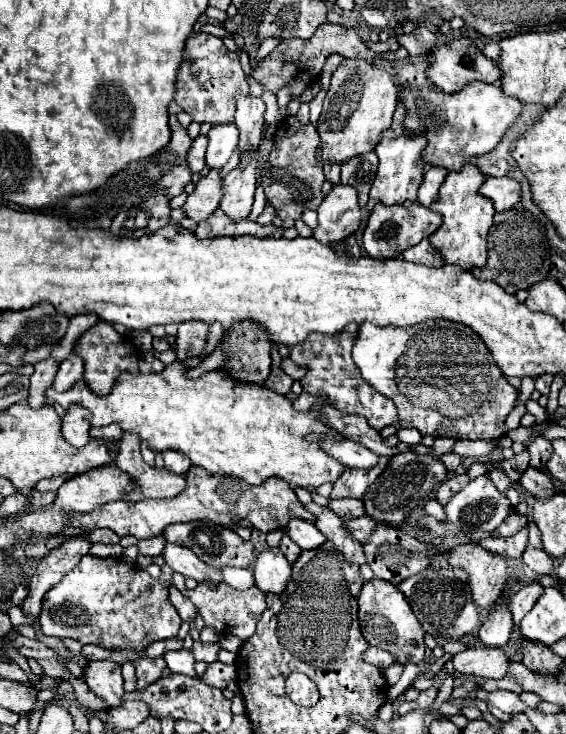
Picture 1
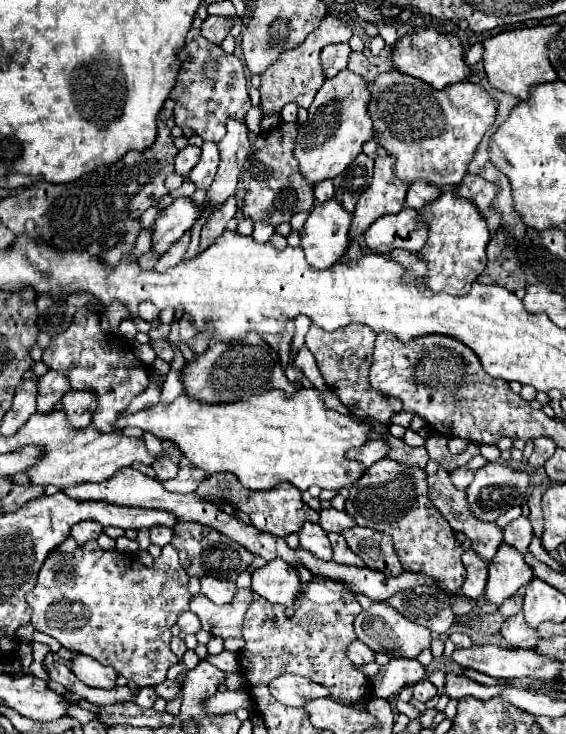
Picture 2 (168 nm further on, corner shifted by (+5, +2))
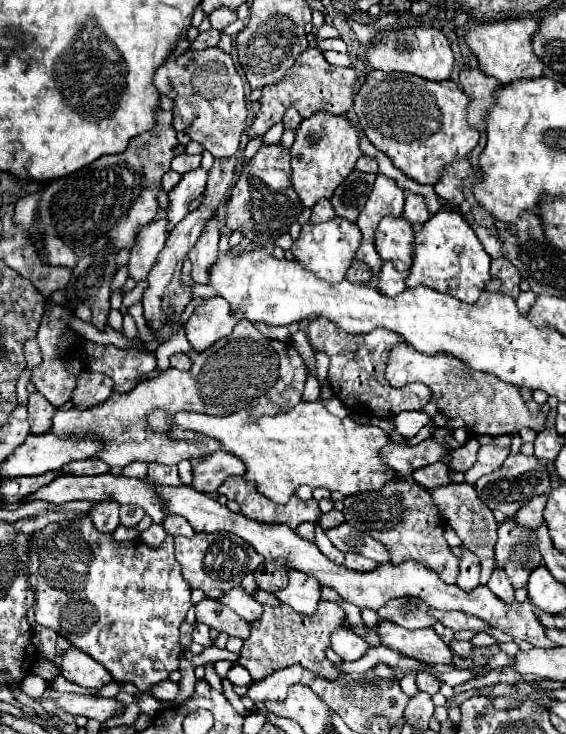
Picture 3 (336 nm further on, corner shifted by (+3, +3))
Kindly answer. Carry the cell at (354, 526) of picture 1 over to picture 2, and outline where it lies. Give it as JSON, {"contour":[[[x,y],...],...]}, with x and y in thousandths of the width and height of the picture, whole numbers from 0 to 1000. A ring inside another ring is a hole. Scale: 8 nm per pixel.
{"contour":[[[592,692],[567,695],[564,700],[567,700],[564,714],[567,714],[567,719],[578,722],[578,725],[606,725],[606,722],[613,722],[613,719],[631,717],[627,708],[620,708],[613,698],[599,698],[599,695],[592,695]]]}

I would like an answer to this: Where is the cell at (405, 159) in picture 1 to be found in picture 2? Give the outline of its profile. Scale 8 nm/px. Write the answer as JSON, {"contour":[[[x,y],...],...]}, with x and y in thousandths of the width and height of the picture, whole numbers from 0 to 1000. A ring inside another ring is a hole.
{"contour":[[[670,213],[663,215],[663,237],[655,253],[641,262],[631,275],[624,305],[620,305],[620,327],[641,319],[666,297],[680,292],[701,292],[716,281],[719,267],[719,248],[708,248],[698,234],[698,215],[694,213]]]}

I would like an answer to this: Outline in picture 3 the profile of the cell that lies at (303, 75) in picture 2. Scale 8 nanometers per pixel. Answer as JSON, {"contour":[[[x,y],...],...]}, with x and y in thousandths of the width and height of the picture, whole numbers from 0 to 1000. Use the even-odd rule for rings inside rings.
{"contour":[[[542,64],[525,78],[521,89],[504,99],[504,105],[493,113],[465,119],[465,127],[458,132],[461,149],[458,149],[447,170],[436,176],[440,189],[461,187],[479,170],[493,168],[496,159],[504,157],[504,151],[514,149],[514,146],[521,146],[532,154],[535,162],[549,159],[549,154],[560,154],[560,151],[581,151],[585,157],[610,157],[620,149],[620,143],[624,143],[624,116],[627,116],[627,108],[631,108],[631,97],[627,94],[606,94],[606,91],[622,90],[617,74],[574,69],[572,76],[560,64]]]}

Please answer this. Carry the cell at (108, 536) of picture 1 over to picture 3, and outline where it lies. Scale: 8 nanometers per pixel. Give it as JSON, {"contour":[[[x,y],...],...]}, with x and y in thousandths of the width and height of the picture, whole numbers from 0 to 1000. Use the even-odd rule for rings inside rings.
{"contour":[[[214,688],[214,713],[221,718],[239,718],[253,707],[256,696],[242,688]]]}

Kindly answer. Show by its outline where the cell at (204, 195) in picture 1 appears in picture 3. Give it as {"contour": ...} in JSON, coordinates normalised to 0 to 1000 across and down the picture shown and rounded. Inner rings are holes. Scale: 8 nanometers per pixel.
{"contour":[[[281,298],[270,301],[263,307],[256,307],[256,312],[249,312],[249,317],[239,326],[239,334],[231,339],[231,350],[224,358],[228,366],[228,377],[239,383],[256,383],[267,364],[274,361],[274,353],[281,347],[281,342],[288,339],[292,328],[295,328],[295,301]]]}

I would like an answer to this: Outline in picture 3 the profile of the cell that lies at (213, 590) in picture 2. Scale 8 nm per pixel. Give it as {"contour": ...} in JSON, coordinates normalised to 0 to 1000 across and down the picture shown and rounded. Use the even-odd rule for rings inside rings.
{"contour":[[[415,800],[408,802],[405,808],[398,808],[387,822],[408,827],[415,835],[422,835],[436,849],[443,846],[458,846],[461,843],[461,835],[465,835],[465,827],[461,822],[454,822],[443,811],[436,811],[426,800]]]}

